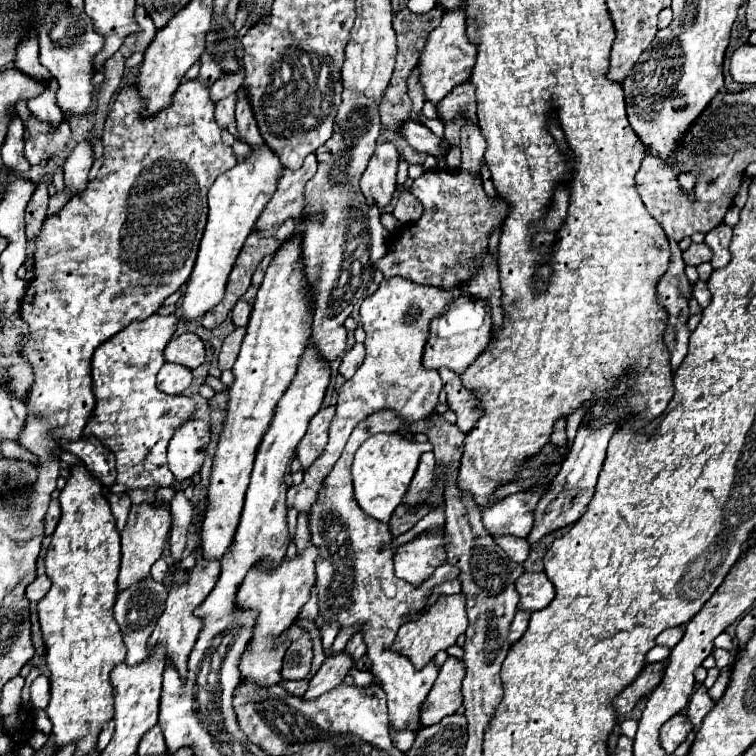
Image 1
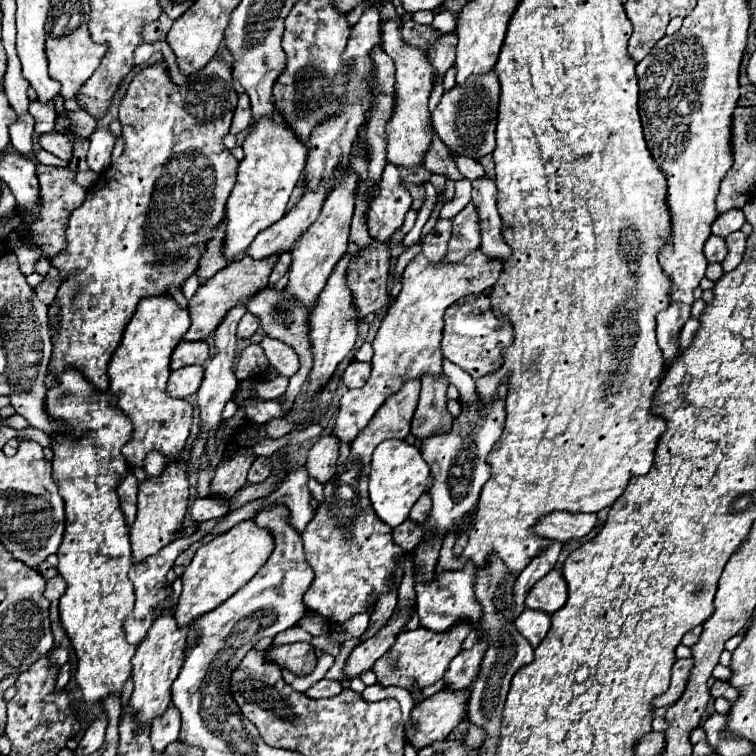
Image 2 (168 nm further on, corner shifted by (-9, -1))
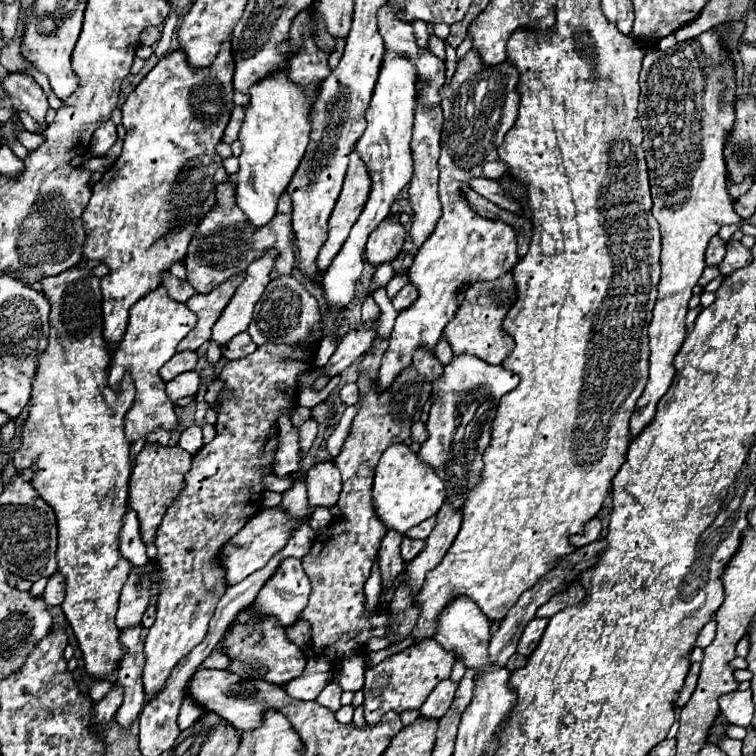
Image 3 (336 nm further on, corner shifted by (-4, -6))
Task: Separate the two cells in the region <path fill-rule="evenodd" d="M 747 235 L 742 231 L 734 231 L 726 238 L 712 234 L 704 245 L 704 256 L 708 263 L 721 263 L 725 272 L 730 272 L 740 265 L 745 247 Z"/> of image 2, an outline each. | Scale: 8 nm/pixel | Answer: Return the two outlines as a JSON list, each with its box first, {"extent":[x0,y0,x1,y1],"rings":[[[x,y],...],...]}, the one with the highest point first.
[{"extent":[721,231,747,272],"rings":[[[734,231],[730,235],[726,236],[725,242],[728,249],[728,255],[722,260],[721,266],[725,272],[730,272],[740,265],[745,247],[747,244],[747,235],[744,235],[742,231]]]},{"extent":[704,234,728,263],"rings":[[[712,234],[704,245],[704,256],[708,263],[721,263],[728,255],[725,238]]]}]

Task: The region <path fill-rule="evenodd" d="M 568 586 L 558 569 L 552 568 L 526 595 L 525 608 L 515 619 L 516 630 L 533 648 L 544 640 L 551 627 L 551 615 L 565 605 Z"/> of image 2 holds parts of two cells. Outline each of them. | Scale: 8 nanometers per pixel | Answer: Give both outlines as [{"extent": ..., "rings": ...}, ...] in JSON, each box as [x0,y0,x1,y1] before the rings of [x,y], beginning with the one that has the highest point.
[{"extent":[525,568,568,616],"rings":[[[552,568],[530,588],[526,595],[525,608],[544,611],[551,616],[565,605],[567,599],[568,586],[562,572]]]},{"extent":[515,608,551,648],"rings":[[[524,608],[522,614],[515,619],[515,626],[520,635],[536,648],[551,627],[551,616],[544,611]]]}]

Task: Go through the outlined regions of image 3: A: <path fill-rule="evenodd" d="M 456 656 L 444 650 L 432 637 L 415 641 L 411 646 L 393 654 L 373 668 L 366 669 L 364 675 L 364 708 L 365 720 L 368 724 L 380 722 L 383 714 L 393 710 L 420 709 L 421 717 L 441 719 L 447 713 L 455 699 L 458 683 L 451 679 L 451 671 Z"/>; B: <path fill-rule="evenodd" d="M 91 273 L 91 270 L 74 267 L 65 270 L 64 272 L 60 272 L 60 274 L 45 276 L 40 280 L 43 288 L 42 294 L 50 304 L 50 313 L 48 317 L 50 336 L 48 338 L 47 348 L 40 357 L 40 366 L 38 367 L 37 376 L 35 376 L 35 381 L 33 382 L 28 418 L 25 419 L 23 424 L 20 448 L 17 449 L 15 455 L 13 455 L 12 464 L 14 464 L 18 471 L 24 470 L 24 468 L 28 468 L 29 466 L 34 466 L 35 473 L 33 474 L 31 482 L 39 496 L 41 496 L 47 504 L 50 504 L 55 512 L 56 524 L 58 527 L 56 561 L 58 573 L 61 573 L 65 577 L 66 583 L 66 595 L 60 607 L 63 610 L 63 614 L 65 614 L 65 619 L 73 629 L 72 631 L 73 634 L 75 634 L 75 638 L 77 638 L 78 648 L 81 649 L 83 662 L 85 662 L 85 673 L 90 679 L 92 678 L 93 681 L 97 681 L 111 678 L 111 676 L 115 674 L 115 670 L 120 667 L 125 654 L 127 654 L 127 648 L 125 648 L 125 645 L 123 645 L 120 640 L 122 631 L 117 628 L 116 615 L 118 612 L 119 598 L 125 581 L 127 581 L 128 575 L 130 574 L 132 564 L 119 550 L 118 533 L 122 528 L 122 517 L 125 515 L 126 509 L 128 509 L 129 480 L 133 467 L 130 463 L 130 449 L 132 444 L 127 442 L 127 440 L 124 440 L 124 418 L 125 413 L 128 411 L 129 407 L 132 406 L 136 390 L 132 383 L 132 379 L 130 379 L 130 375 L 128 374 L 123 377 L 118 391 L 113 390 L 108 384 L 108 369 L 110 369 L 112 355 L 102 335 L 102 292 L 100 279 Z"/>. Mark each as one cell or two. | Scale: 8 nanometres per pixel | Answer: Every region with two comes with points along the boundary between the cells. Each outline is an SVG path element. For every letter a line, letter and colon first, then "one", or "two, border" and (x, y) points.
A: two, border (449, 678), (442, 679), (432, 689), (420, 705), (420, 709)
B: one

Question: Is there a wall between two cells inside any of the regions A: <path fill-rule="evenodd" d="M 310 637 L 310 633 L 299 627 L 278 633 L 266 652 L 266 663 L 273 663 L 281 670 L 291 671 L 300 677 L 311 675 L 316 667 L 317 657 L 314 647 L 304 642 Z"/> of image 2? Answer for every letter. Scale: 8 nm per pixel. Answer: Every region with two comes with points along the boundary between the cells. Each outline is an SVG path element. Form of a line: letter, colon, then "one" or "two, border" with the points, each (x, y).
A: two, border (303, 642), (292, 641), (273, 645)

